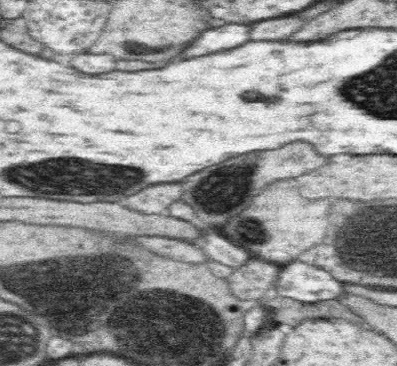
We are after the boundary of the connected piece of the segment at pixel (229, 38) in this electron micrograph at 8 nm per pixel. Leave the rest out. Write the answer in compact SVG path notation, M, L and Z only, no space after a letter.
M227 24L219 26L215 30L205 30L193 42L187 44L187 48L179 54L183 60L201 58L209 54L217 54L223 50L233 50L247 42L247 26Z

